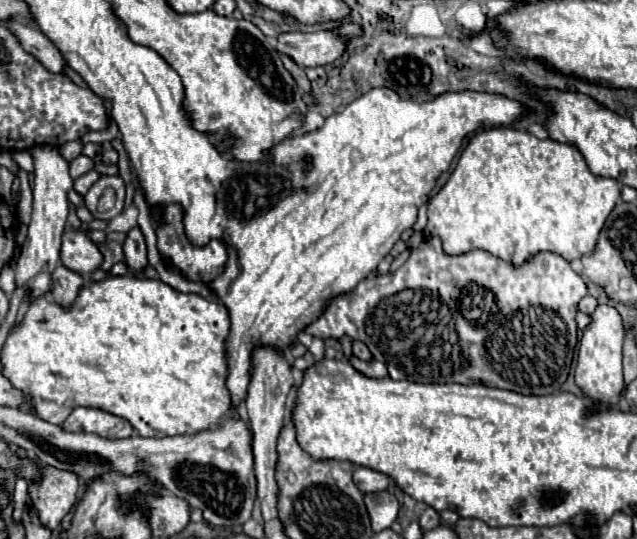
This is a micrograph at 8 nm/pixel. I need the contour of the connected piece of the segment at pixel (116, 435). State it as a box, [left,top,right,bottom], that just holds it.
[62,407,134,439]

